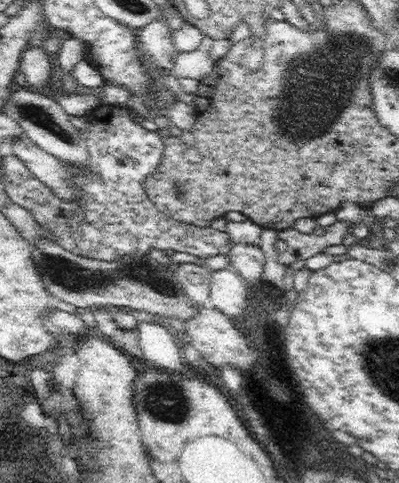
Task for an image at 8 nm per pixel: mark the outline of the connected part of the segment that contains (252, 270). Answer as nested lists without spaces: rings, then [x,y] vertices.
[[[231,242],[229,251],[231,269],[249,282],[257,282],[262,278],[265,257],[258,244],[236,244]]]

